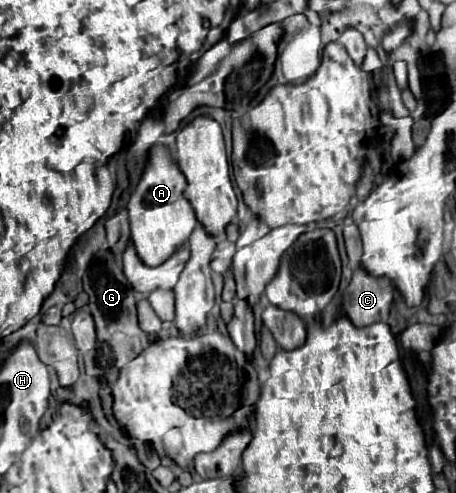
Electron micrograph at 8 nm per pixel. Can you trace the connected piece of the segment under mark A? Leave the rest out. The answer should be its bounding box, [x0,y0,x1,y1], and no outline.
[128,145,198,267]

